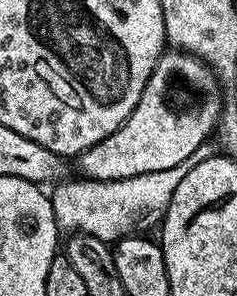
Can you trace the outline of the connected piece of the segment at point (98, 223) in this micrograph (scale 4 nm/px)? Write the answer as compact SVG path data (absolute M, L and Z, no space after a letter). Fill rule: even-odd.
M208 141L197 147L184 162L177 163L176 167L169 167L166 171L153 171L121 180L65 179L58 182L50 194L55 223L62 232L89 233L108 243L134 234L138 224L147 227L153 224L156 226L167 212L178 184L193 171L193 168L206 159L216 156L216 153L216 144Z

